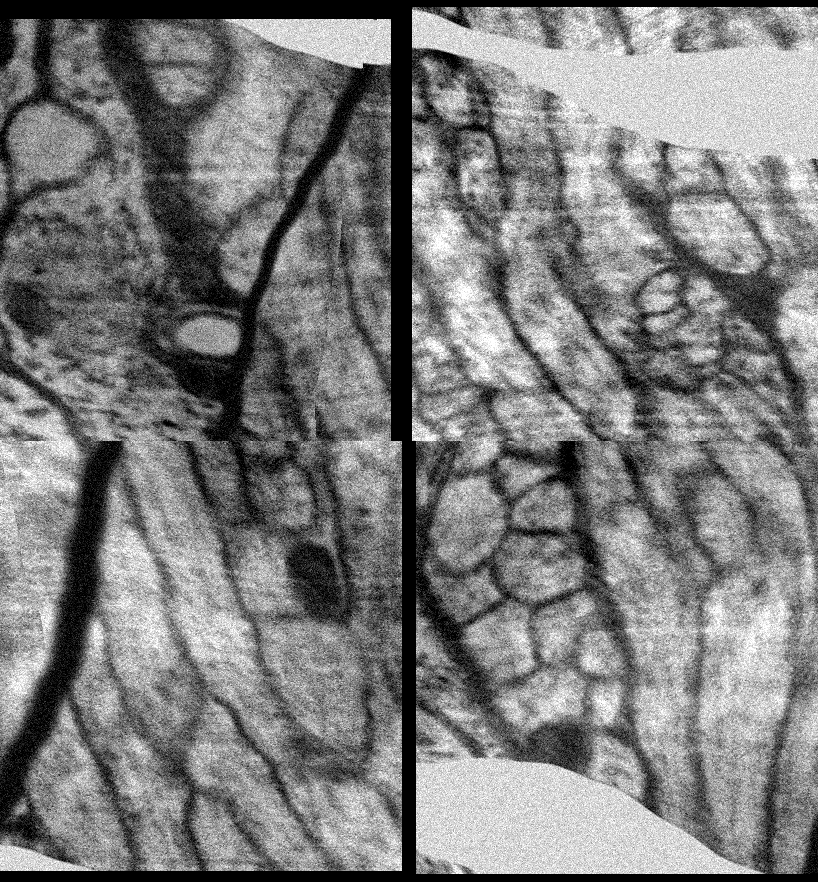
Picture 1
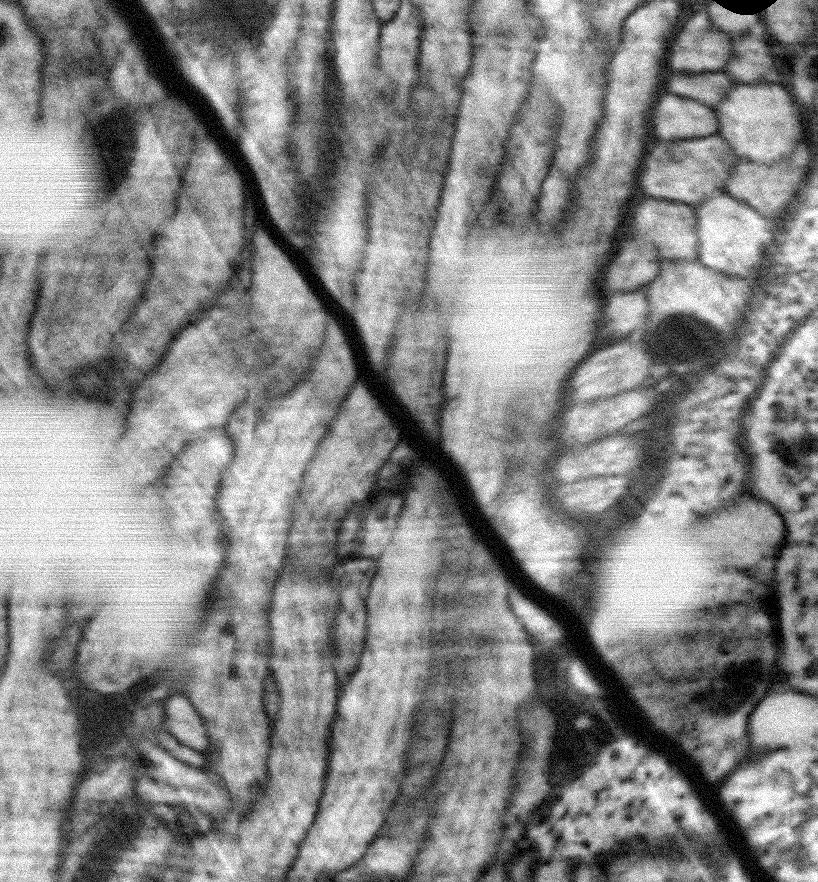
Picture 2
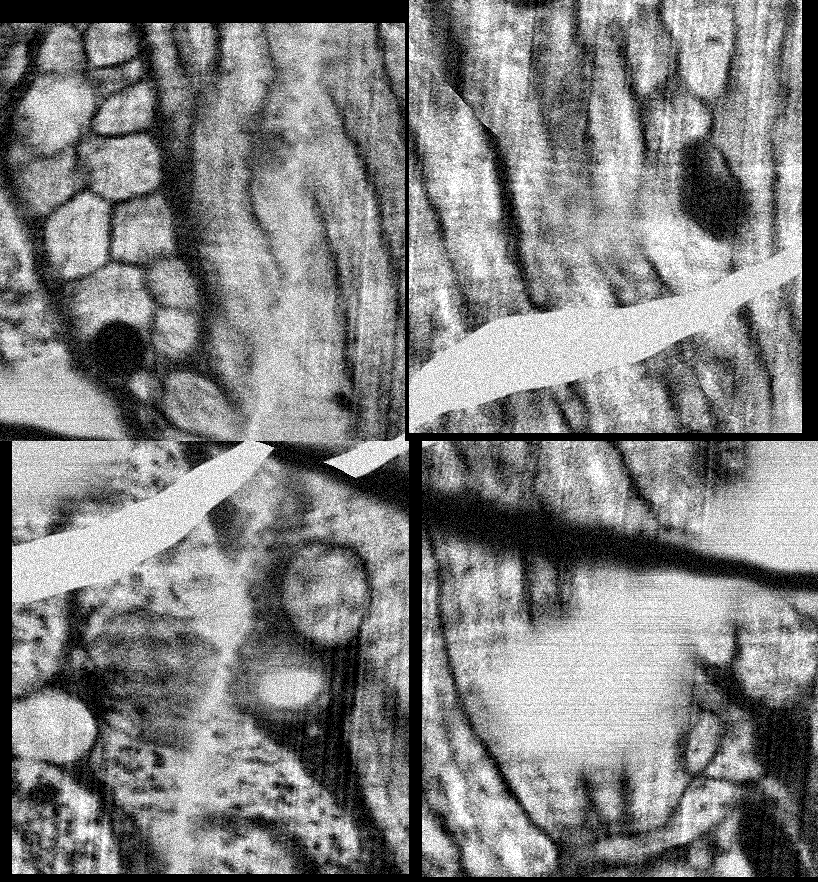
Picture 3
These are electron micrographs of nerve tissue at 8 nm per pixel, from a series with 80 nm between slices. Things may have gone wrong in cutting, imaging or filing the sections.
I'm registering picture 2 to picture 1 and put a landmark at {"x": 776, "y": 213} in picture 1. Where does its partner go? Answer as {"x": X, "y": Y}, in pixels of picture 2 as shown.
{"x": 65, "y": 619}

